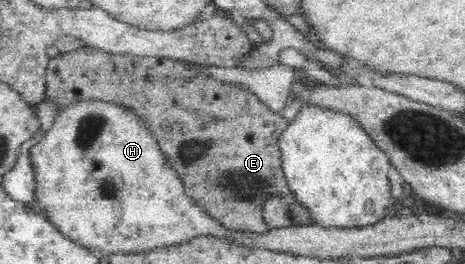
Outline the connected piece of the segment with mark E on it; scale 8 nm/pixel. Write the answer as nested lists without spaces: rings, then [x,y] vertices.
[[[81,47],[75,51],[61,53],[55,58],[51,58],[48,61],[46,69],[46,81],[45,81],[45,99],[55,104],[56,117],[59,116],[64,110],[67,110],[72,104],[79,104],[80,102],[105,102],[121,106],[125,108],[127,112],[137,116],[143,126],[149,130],[161,150],[161,156],[165,158],[167,166],[171,167],[177,172],[182,184],[184,185],[184,192],[187,197],[190,197],[195,204],[201,206],[208,215],[211,215],[214,219],[217,219],[222,225],[225,225],[228,229],[234,231],[251,231],[252,233],[265,233],[269,231],[269,228],[265,226],[263,222],[263,208],[265,201],[271,197],[271,195],[279,195],[283,193],[283,185],[285,185],[285,179],[283,179],[283,170],[281,168],[281,153],[278,147],[279,136],[283,134],[289,127],[290,121],[285,119],[282,112],[274,113],[265,103],[261,102],[247,87],[235,88],[230,83],[215,82],[207,78],[207,75],[203,75],[198,71],[196,64],[188,67],[189,63],[183,61],[175,61],[174,59],[165,59],[164,57],[137,57],[135,55],[110,55],[104,51],[98,49],[91,49],[90,47]]]

